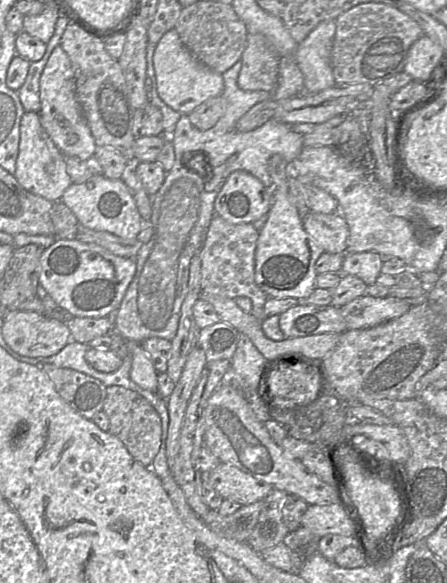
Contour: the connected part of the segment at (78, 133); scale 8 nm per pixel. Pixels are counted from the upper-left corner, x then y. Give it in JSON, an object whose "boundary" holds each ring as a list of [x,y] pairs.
{"boundary":[[[60,45],[52,50],[41,74],[39,85],[41,109],[38,114],[40,123],[56,147],[65,156],[82,160],[92,157],[97,145],[77,100],[70,59]]]}

